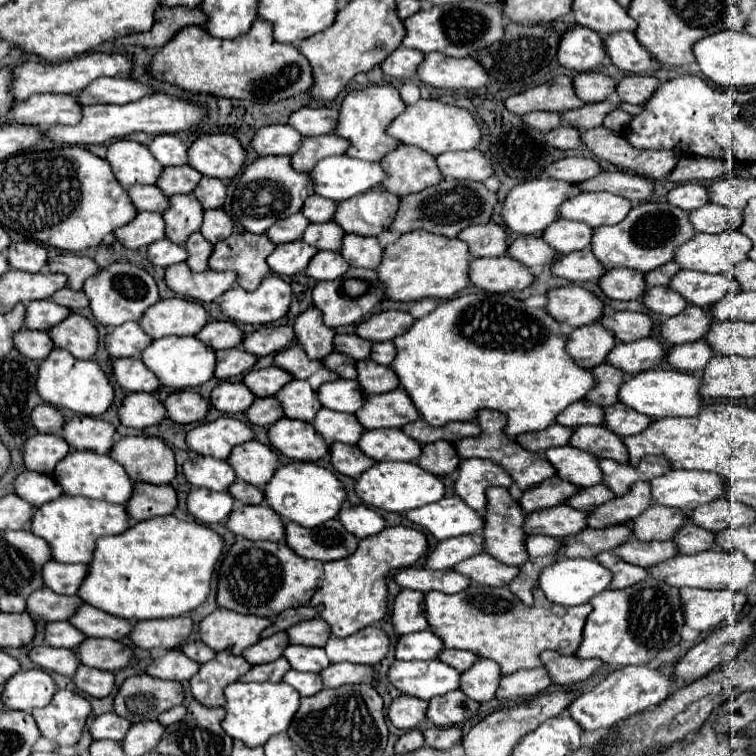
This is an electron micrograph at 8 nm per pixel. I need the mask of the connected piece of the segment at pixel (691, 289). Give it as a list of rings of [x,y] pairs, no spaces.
[[[677,271],[669,281],[669,287],[683,295],[689,305],[711,307],[725,295],[733,295],[739,291],[739,285],[733,277],[727,275],[707,275],[697,271]]]

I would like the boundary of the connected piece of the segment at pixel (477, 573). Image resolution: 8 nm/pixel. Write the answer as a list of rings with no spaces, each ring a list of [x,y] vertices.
[[[479,553],[475,557],[469,557],[461,563],[457,563],[453,567],[453,571],[463,573],[473,583],[491,585],[491,587],[505,587],[517,575],[517,567],[503,565],[487,553]]]

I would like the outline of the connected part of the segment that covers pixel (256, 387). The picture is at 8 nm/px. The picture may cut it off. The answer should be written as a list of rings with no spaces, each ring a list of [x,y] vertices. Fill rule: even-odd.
[[[265,367],[265,369],[257,369],[257,371],[253,369],[253,371],[245,373],[243,383],[249,387],[249,391],[255,397],[271,397],[291,379],[293,377],[287,375],[279,367]]]

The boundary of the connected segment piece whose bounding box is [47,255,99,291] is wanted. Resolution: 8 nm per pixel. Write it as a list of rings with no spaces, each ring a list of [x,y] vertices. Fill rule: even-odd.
[[[57,255],[47,261],[47,269],[53,273],[67,275],[67,287],[73,291],[79,291],[83,287],[83,281],[87,277],[93,277],[93,273],[97,273],[99,265],[93,263],[89,257]]]

